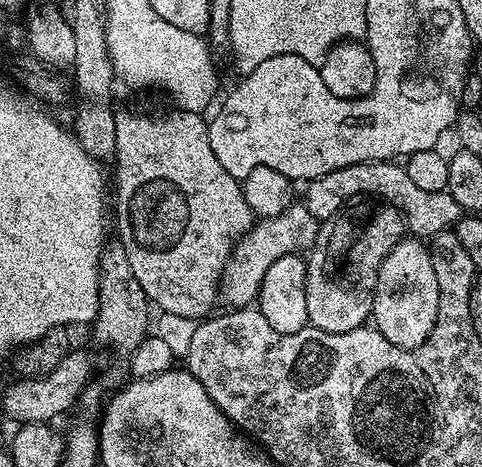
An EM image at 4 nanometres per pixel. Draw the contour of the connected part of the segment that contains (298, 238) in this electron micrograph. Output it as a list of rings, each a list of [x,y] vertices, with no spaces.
[[[293,203],[278,215],[257,220],[235,242],[232,255],[224,265],[224,271],[220,274],[219,300],[223,304],[225,301],[228,307],[251,306],[259,298],[262,279],[266,279],[266,271],[270,271],[274,259],[282,259],[282,255],[287,253],[311,250],[316,244],[317,232],[318,222],[303,203]]]

